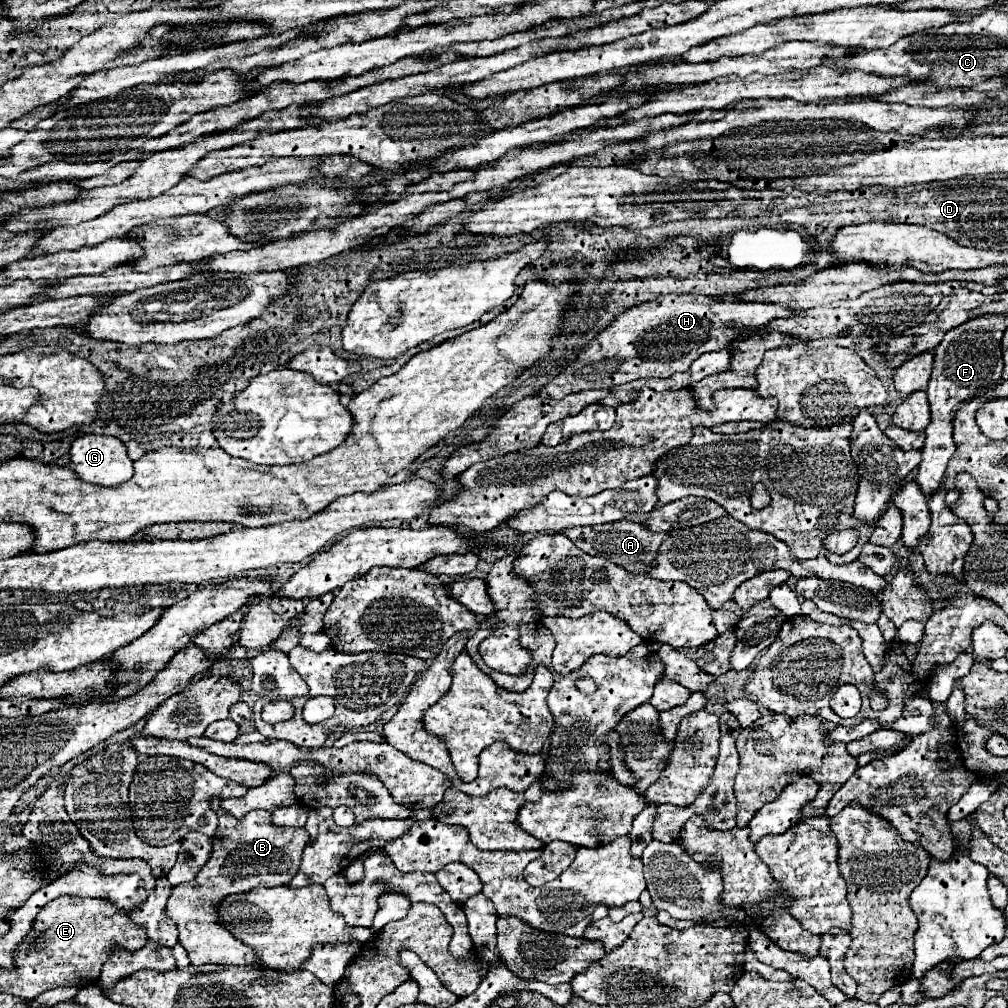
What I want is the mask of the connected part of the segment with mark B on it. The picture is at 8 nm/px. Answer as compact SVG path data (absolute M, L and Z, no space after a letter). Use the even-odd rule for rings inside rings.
M214 798L210 806L220 818L220 826L212 836L212 856L192 882L172 888L164 914L176 922L178 942L186 948L192 966L258 964L258 956L254 954L254 950L250 950L240 940L234 940L234 936L226 928L214 922L214 906L226 894L248 892L258 886L286 886L298 872L300 858L310 836L304 828L276 828L270 812L250 812L250 816L246 816L244 820L234 820L220 810L220 798Z

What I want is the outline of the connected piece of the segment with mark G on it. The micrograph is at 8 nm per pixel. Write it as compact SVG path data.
M82 434L72 442L70 448L70 468L82 478L84 482L92 484L102 484L102 486L116 486L126 482L132 476L132 460L126 454L126 446L106 434Z

